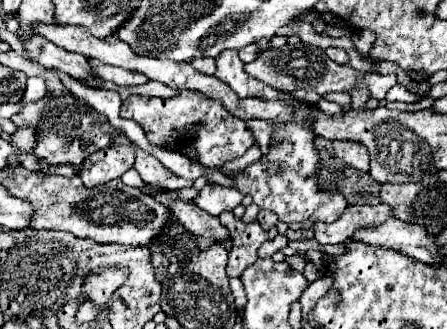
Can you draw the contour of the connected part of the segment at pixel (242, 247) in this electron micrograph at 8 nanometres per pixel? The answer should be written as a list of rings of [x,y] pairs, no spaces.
[[[222,212],[220,222],[232,232],[228,276],[234,278],[234,276],[240,276],[244,268],[256,264],[258,248],[268,240],[268,236],[258,222],[244,224],[242,220],[236,220],[232,212]]]

